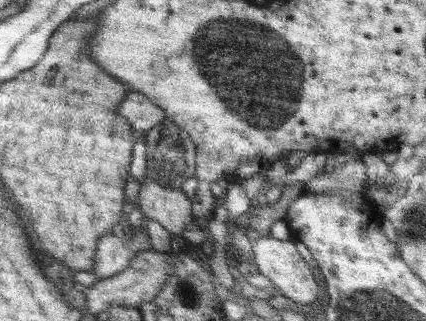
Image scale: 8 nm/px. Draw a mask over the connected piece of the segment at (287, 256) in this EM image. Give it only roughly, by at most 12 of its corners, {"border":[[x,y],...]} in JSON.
{"border":[[292,239],[252,240],[254,263],[282,295],[308,305],[319,295]]}

